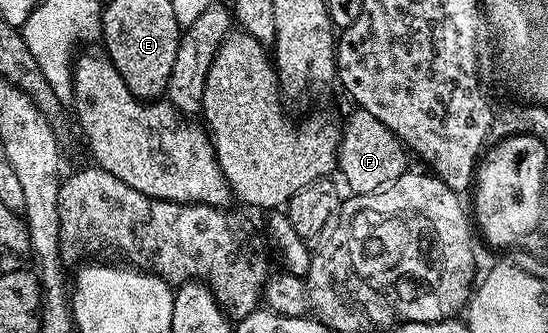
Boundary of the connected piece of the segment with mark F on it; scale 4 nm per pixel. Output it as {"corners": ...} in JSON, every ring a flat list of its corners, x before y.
{"corners":[[359,109,353,112,348,119,348,128,343,128,342,131,338,171,339,174,344,174,352,195,368,195,405,175,409,170,410,155,398,136,386,129,382,121]]}

